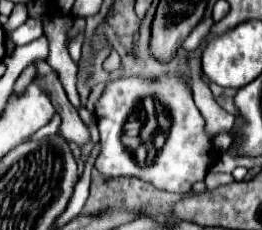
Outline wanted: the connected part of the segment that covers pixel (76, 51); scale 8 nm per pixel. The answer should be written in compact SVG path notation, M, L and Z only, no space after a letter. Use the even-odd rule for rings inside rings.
M79 33L72 41L69 43L68 50L69 54L74 62L78 62L82 54L82 45L85 39L85 33Z

